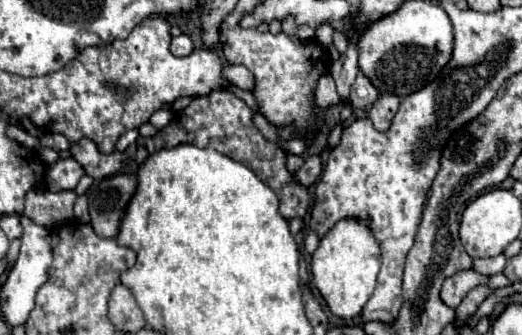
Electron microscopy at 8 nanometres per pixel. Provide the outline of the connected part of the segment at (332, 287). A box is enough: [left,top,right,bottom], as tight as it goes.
[312,219,380,319]

